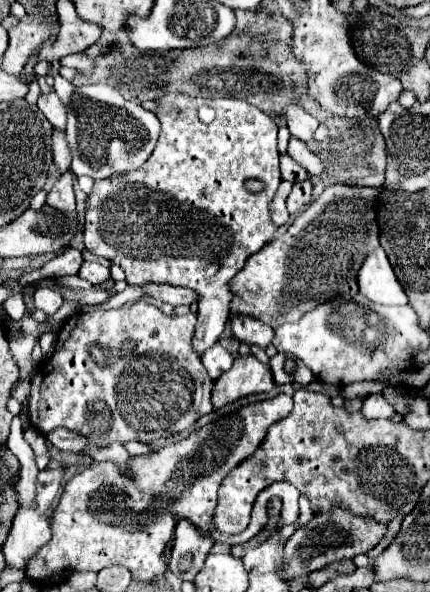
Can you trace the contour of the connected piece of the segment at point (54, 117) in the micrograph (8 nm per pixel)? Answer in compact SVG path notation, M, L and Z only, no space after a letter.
M51 89L47 95L41 95L37 101L37 107L41 109L41 113L49 119L49 123L53 125L53 129L63 131L65 129L65 121L67 121L67 111L61 103L61 99L57 99L57 93Z

